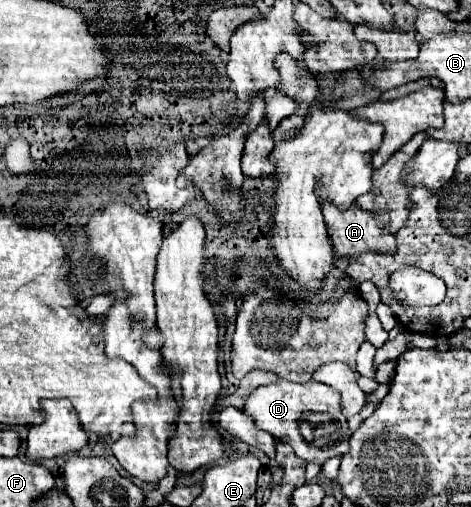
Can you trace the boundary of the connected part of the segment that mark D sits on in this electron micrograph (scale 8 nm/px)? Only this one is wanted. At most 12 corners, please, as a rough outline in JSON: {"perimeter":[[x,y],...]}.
{"perimeter":[[323,383],[257,387],[243,413],[257,429],[323,465],[349,445],[323,449],[299,431],[303,413],[341,413],[339,395]]}

